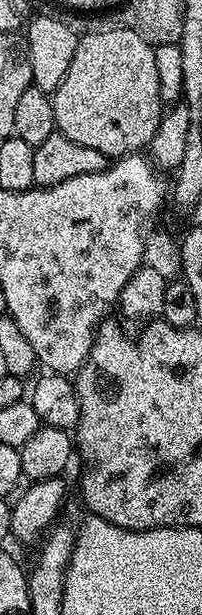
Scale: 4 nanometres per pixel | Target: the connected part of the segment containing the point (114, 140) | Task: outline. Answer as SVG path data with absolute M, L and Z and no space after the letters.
M108 28L82 35L69 63L69 72L65 72L65 80L55 89L51 103L56 131L69 136L69 140L85 144L85 148L94 148L109 160L140 153L150 147L153 132L157 132L159 119L165 113L165 103L159 95L155 47L132 30Z

